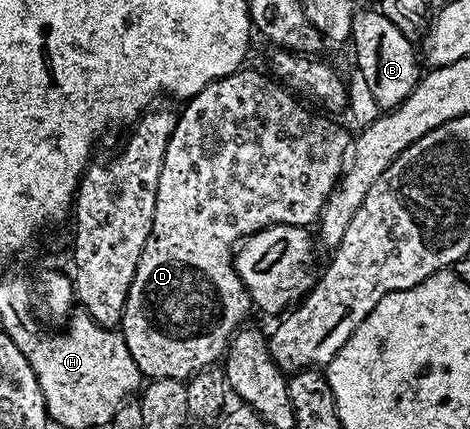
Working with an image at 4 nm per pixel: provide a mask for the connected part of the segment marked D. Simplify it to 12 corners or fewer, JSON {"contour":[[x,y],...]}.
{"contour":[[268,74],[180,108],[120,334],[188,381],[235,248],[320,220],[351,135]]}

